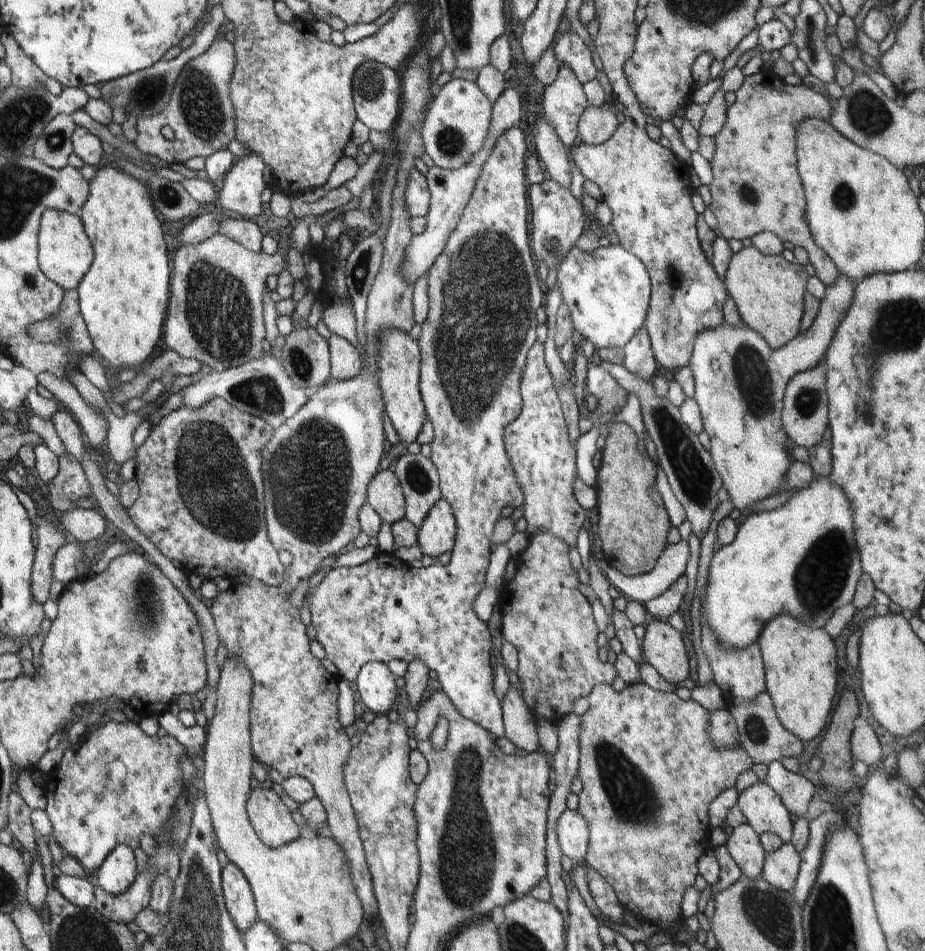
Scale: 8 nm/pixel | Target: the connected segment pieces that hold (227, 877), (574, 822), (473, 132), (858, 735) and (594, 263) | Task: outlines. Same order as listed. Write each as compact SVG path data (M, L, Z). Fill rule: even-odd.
M234 863L221 868L221 887L228 914L244 934L259 918L250 885Z
M566 809L557 822L557 839L563 854L574 862L584 862L589 843L589 828L576 810Z
M450 79L437 88L422 127L423 149L441 169L453 171L467 165L483 149L487 139L493 104L473 81Z
M867 723L853 730L850 739L850 748L856 761L864 761L871 769L879 766L882 756L882 746L874 733L874 729Z
M574 245L557 268L557 285L560 288L563 303L570 313L571 331L580 332L583 338L590 340L596 348L609 346L623 348L643 327L651 299L651 280L644 263L620 245L600 246L592 252Z

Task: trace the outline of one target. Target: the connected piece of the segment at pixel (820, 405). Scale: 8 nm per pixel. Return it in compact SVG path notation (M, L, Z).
M824 358L816 367L809 371L796 373L785 386L783 400L783 413L781 416L782 426L788 438L794 445L810 448L823 440L824 432L829 428L828 403L829 396L825 385L825 362Z

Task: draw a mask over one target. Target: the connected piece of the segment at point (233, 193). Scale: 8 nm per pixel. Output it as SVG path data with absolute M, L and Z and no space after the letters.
M252 152L232 165L216 200L228 214L236 212L242 218L254 218L262 212L260 196L267 187L262 178L264 165L262 157Z

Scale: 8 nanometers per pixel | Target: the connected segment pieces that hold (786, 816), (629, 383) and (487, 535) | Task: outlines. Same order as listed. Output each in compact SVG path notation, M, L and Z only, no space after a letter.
M758 782L743 790L738 795L736 805L759 835L772 833L784 843L791 842L793 823L790 813L768 783Z
M608 361L599 364L616 382L629 393L634 393L641 404L641 414L647 434L653 440L657 450L657 458L674 496L684 507L691 529L702 539L712 520L712 514L720 503L716 493L722 487L722 481L714 466L709 450L699 441L699 435L692 434L684 424L680 411L669 399L660 398L654 390L652 381L645 381L632 374L624 365L615 365Z
M512 127L505 130L495 140L494 146L488 155L488 158L481 166L480 174L476 179L473 191L469 196L468 204L464 208L460 220L457 222L456 228L450 233L446 246L438 255L434 264L427 272L427 293L429 298L428 318L422 325L422 333L417 340L421 352L421 367L419 391L421 399L427 414L427 419L432 422L434 429L433 441L430 443L432 452L429 459L436 467L439 474L439 489L441 498L444 499L453 510L455 523L457 526L455 543L451 550L452 555L447 565L435 564L428 569L414 568L407 563L398 560L392 554L377 552L372 559L355 567L336 567L327 570L327 574L315 587L309 598L311 608L311 624L316 628L317 640L324 646L326 658L338 669L338 677L347 682L354 682L357 679L359 670L367 662L378 661L386 664L388 661L400 659L409 663L411 660L418 659L424 662L429 670L434 670L438 675L438 681L442 685L443 691L448 695L456 710L464 718L470 719L472 722L479 724L485 728L490 734L495 736L496 740L505 737L505 728L503 725L503 710L501 701L496 698L493 687L493 666L492 659L493 644L491 635L486 622L482 621L474 612L474 600L485 586L485 576L488 568L488 554L493 549L491 538L495 529L495 524L501 517L502 508L512 505L514 508L523 505L524 495L522 489L515 479L515 472L510 464L503 439L504 429L507 424L516 420L520 416L523 400L520 392L520 379L525 367L527 352L536 342L535 328L538 324L536 320L536 310L542 304L544 292L541 289L542 282L539 281L537 272L537 263L531 252L530 243L528 243L528 188L526 188L526 140L524 133L520 127Z

